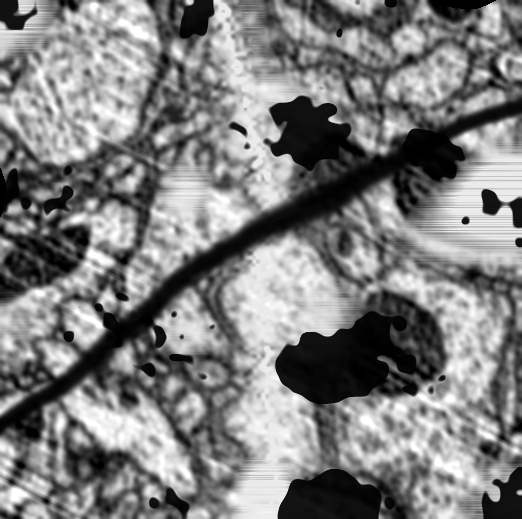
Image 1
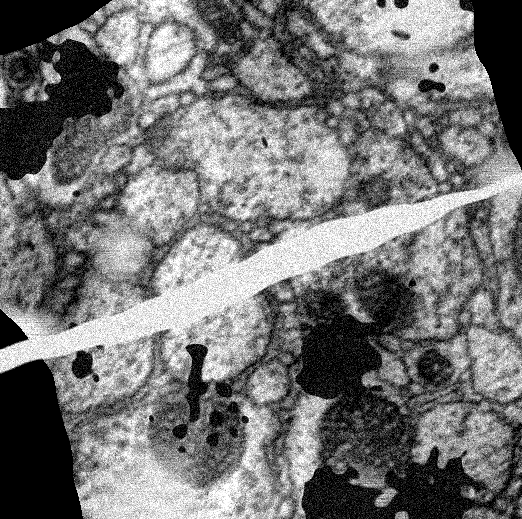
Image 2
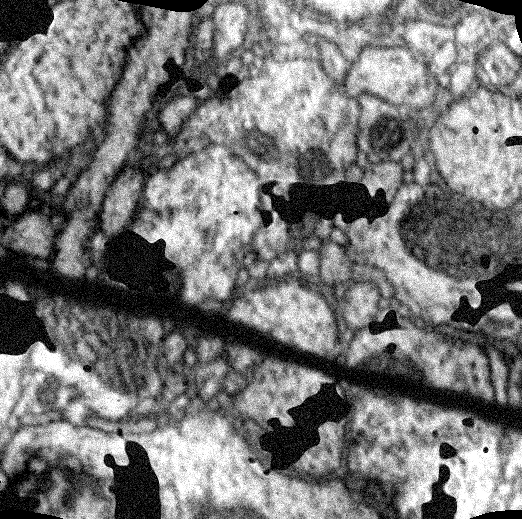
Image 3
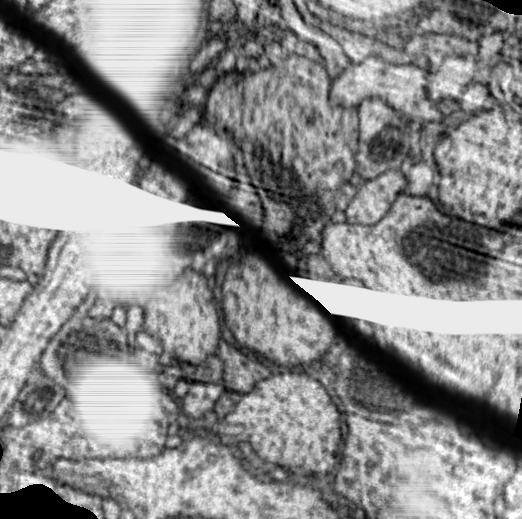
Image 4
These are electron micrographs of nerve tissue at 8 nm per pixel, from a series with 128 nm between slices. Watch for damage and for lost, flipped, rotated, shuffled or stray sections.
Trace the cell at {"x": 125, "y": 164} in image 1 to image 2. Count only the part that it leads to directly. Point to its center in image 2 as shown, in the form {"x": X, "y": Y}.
{"x": 307, "y": 35}

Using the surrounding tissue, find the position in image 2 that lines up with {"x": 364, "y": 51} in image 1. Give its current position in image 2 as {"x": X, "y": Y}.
{"x": 509, "y": 310}

